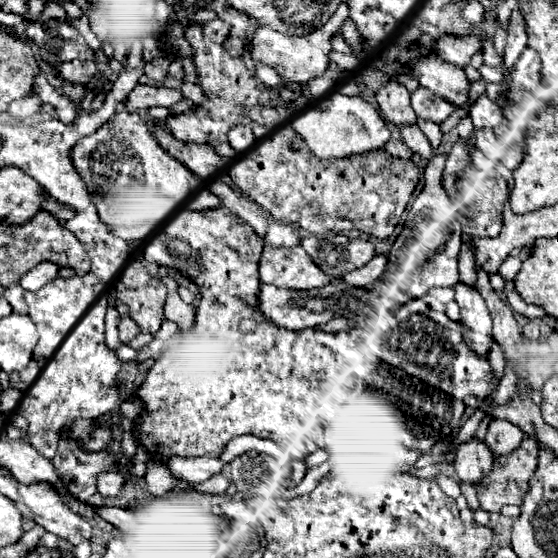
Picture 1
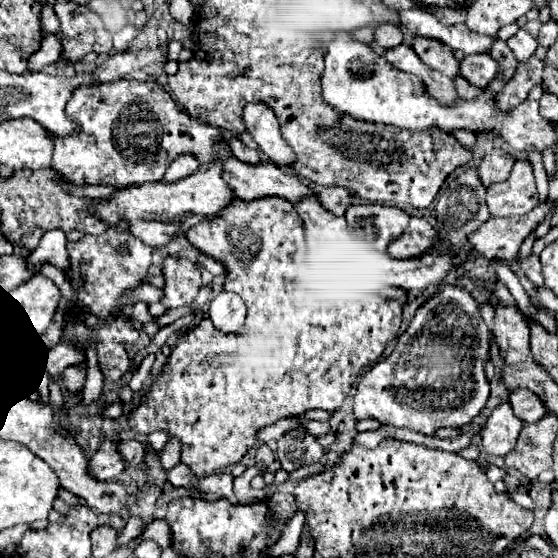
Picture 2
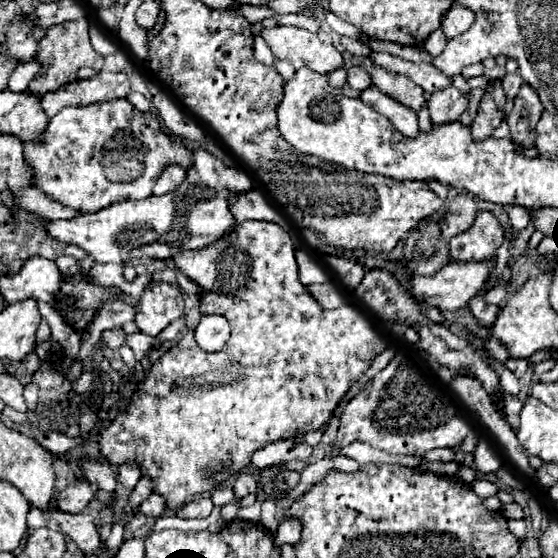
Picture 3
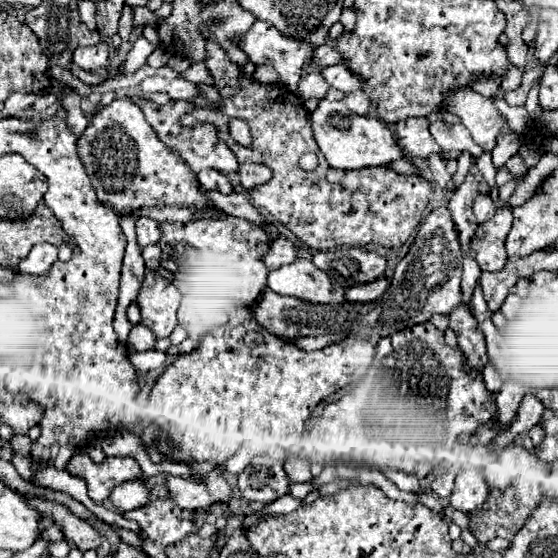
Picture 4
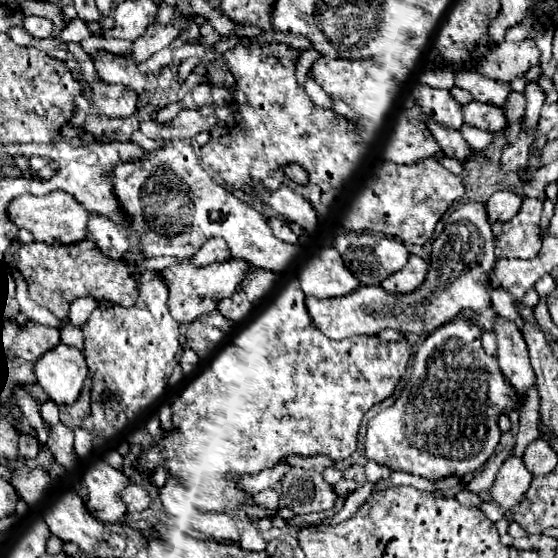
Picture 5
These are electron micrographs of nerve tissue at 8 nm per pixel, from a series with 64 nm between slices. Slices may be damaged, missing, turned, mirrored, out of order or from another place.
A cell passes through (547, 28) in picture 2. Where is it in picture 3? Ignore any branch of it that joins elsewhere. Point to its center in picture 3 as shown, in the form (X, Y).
(512, 84)

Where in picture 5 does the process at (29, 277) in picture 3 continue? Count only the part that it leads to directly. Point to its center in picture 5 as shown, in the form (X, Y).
(80, 313)

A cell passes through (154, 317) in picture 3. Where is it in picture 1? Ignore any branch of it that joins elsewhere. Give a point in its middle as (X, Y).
(145, 296)

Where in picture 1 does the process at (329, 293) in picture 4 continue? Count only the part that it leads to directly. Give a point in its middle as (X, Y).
(287, 269)

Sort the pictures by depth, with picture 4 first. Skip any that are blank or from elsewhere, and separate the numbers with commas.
4, 1, 5, 2, 3

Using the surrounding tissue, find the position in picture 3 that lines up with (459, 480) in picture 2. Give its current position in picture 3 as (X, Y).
(443, 502)

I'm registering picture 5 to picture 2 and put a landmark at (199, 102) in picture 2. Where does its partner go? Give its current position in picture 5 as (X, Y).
(230, 177)

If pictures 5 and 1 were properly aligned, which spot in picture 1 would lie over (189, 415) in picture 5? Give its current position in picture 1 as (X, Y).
(151, 394)

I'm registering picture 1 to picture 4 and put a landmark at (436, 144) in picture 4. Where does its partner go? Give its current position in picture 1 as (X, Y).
(418, 122)

